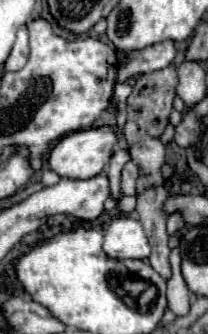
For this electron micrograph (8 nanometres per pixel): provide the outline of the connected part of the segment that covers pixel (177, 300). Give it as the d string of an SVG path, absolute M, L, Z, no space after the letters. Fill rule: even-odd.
M178 250L170 252L170 268L172 276L168 280L168 306L176 316L186 316L190 310L190 290L186 288L186 282L180 274L180 256Z

